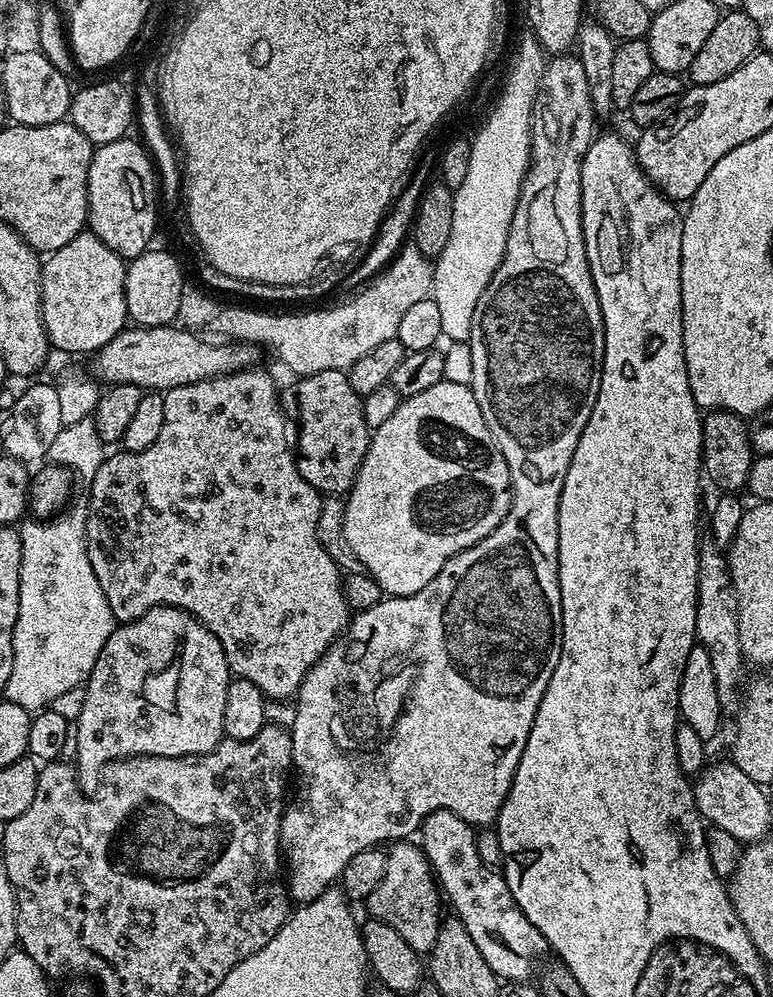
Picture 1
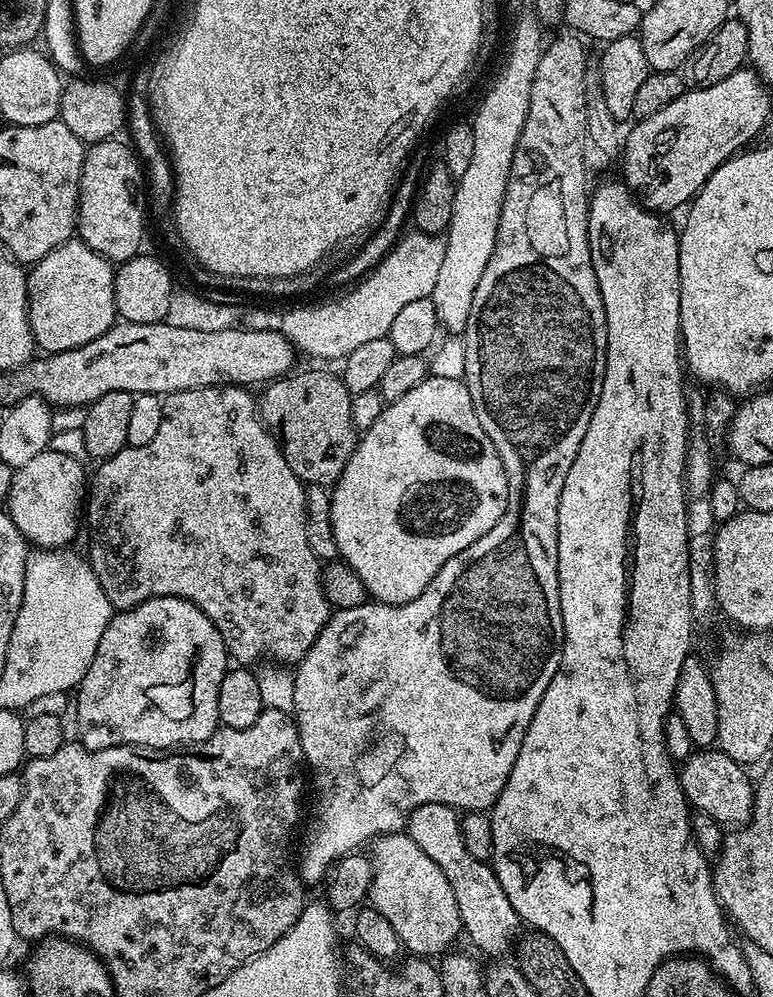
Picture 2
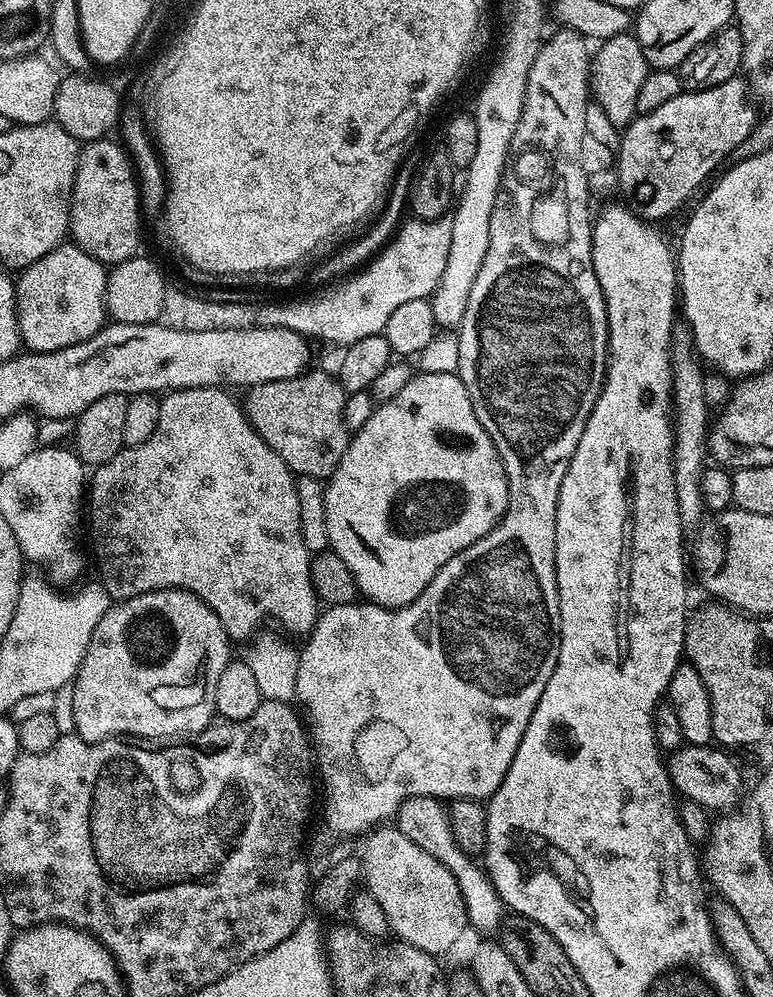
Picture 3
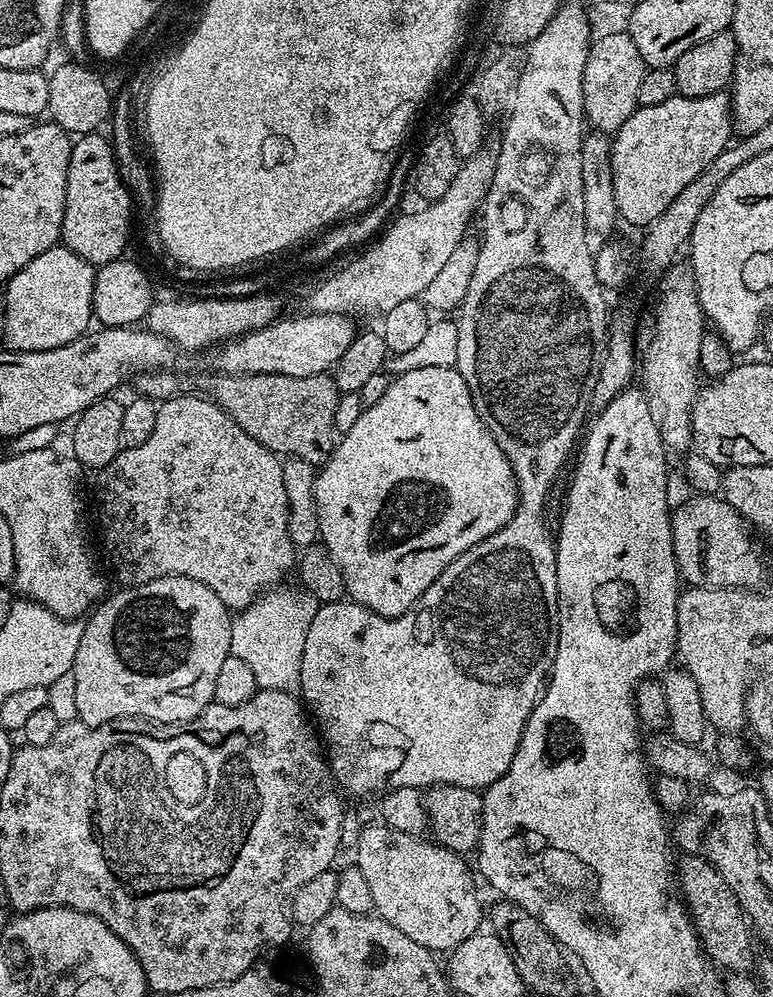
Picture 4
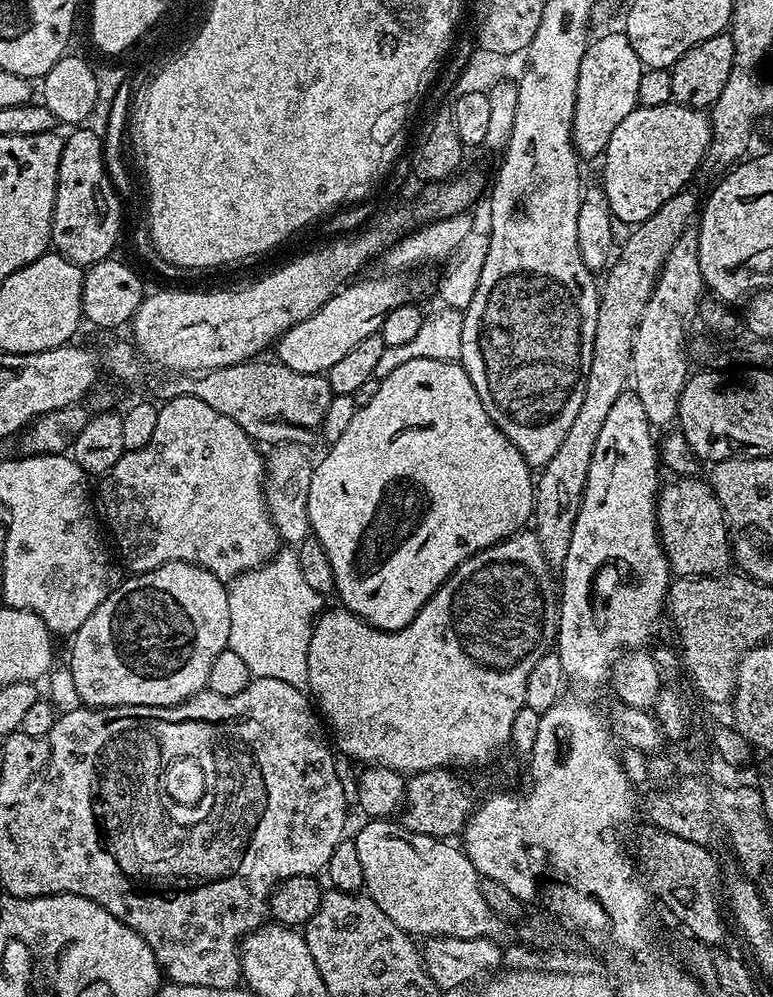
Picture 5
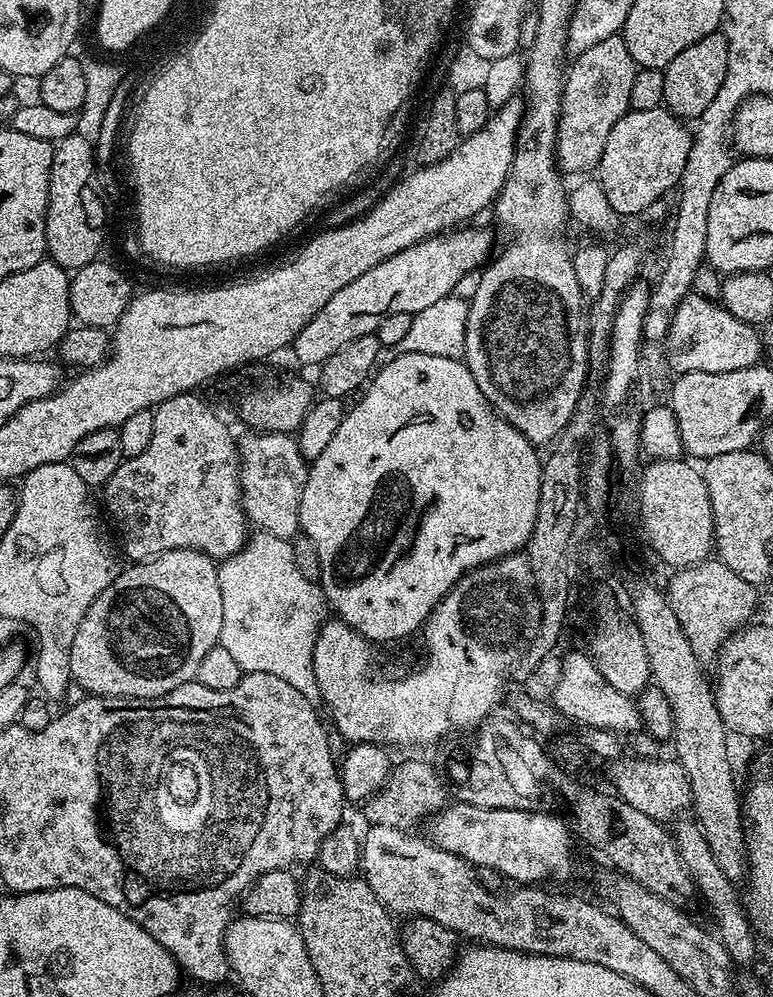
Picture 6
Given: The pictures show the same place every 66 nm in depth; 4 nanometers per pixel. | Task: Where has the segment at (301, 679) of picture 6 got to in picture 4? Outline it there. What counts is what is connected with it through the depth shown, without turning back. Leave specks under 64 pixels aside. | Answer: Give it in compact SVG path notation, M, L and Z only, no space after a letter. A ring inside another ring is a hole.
M272 590L267 594L261 594L256 597L252 603L247 604L245 608L239 609L235 613L232 622L232 651L231 655L242 658L242 662L247 662L250 665L250 671L254 673L257 689L269 688L270 690L282 690L283 692L295 693L300 686L300 671L302 670L302 650L306 646L306 630L310 630L310 622L314 618L318 607L317 600L306 591L300 590L296 592L276 592L280 590Z

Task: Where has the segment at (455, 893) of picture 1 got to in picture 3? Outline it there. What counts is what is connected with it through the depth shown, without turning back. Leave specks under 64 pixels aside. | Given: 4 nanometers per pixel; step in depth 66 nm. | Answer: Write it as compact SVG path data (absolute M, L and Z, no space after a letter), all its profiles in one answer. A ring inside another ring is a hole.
M434 796L406 798L398 806L394 826L399 832L406 834L406 838L410 838L410 842L414 842L414 846L422 846L422 850L426 850L426 854L434 854L434 858L438 858L438 862L442 862L442 866L446 866L446 870L450 870L450 874L454 874L460 887L460 897L468 908L469 925L473 929L476 927L481 928L484 932L495 933L500 927L506 909L501 904L499 896L496 895L496 888L488 879L487 871L454 842L445 805Z

